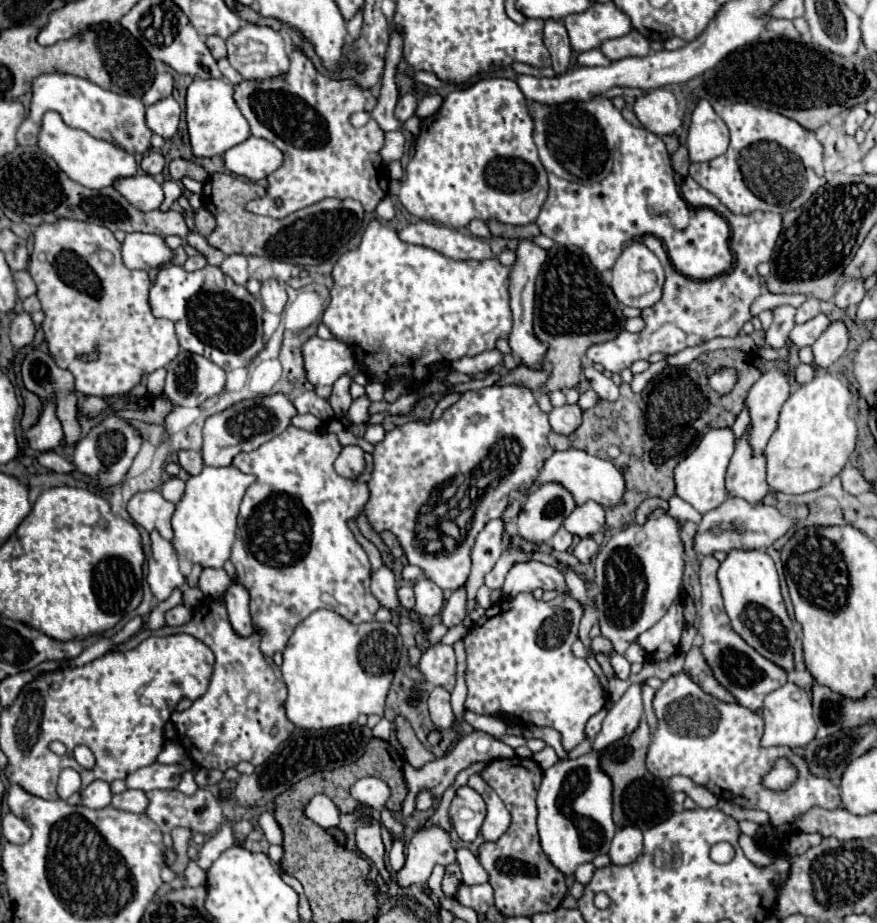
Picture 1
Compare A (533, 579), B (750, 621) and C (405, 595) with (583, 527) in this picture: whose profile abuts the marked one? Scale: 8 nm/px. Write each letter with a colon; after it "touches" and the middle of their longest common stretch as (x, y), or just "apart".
A: apart
B: apart
C: apart

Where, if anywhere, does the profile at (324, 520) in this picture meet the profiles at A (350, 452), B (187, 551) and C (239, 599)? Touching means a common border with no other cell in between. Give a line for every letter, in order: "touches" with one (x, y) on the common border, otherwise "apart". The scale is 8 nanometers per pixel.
A: touches (335, 468)
B: touches (240, 503)
C: touches (248, 603)

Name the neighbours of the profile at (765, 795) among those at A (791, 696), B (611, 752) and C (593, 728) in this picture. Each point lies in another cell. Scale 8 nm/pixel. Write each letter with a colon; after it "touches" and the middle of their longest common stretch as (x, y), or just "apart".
A: touches (771, 746)
B: touches (645, 761)
C: apart

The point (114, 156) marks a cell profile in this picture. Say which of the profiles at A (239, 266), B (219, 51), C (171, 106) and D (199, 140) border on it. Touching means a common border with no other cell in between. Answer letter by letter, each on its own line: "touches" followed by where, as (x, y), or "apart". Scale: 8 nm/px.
A: apart
B: apart
C: apart
D: apart

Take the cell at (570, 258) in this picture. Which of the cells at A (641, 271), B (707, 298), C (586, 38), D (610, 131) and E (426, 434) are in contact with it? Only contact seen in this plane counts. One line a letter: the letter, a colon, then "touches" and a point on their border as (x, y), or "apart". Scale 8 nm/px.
A: touches (615, 296)
B: touches (602, 342)
C: apart
D: touches (583, 253)
E: touches (517, 384)

